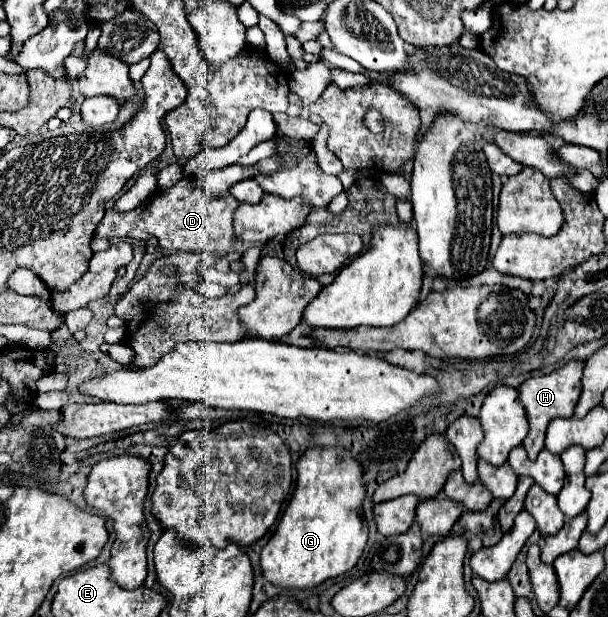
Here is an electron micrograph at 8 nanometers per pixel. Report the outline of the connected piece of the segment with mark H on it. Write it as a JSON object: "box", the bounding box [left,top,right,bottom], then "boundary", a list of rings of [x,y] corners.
{"box":[520,361,582,461],"boundary":[[[570,361],[568,365],[564,365],[562,369],[544,375],[544,377],[532,377],[526,379],[520,385],[520,403],[526,409],[528,415],[528,437],[524,439],[524,449],[528,453],[528,457],[534,461],[538,457],[538,453],[544,449],[544,435],[546,435],[546,427],[552,419],[556,417],[572,417],[572,409],[580,397],[580,377],[582,377],[582,361]]]}

